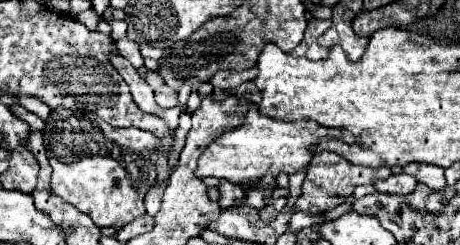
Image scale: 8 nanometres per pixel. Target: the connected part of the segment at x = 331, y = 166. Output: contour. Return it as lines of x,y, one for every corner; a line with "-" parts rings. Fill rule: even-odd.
321,151
309,163
309,171
307,171
305,183
301,187
301,195
297,197
297,201
293,205
293,211
303,211
309,215
321,215
329,209
341,205
349,195
353,195
357,185
373,185
373,183
377,183
389,175
391,175
391,169
387,169
387,167
379,167
379,169
361,167
361,165
349,163
347,159
339,157
337,153

